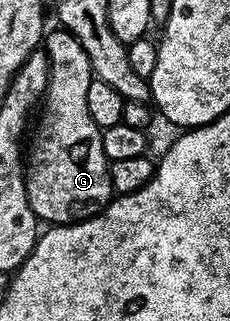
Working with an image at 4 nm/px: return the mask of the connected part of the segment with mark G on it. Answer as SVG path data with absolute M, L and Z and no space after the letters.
M59 26L53 28L53 32L51 29L42 41L42 51L48 58L48 85L42 97L44 113L40 116L40 133L32 149L26 152L24 185L30 210L34 210L37 221L44 223L45 220L48 226L63 226L94 218L112 203L114 193L110 161L103 152L103 131L94 118L90 118L90 105L86 103L86 90L90 90L90 82L94 78L92 63L86 50L82 50L82 42L78 42L72 32Z

